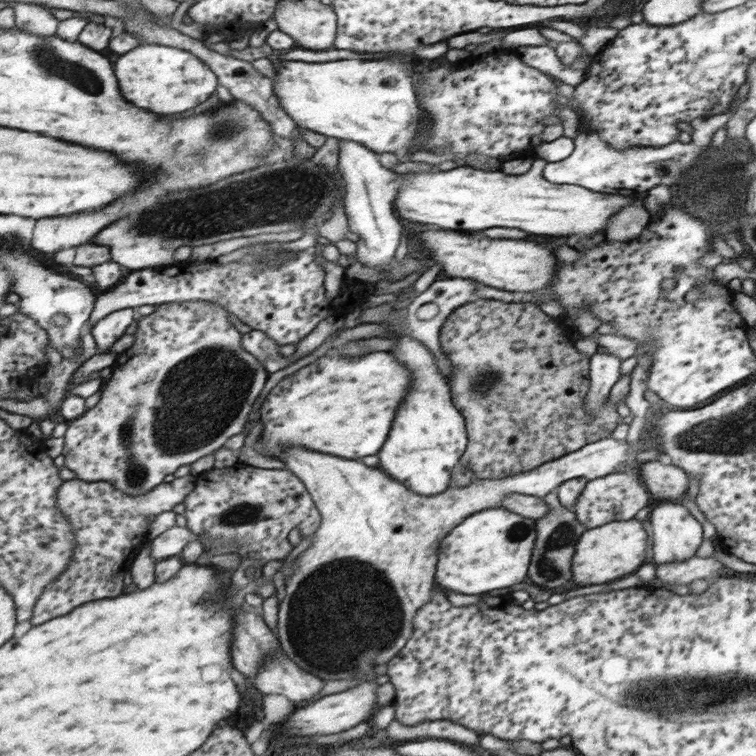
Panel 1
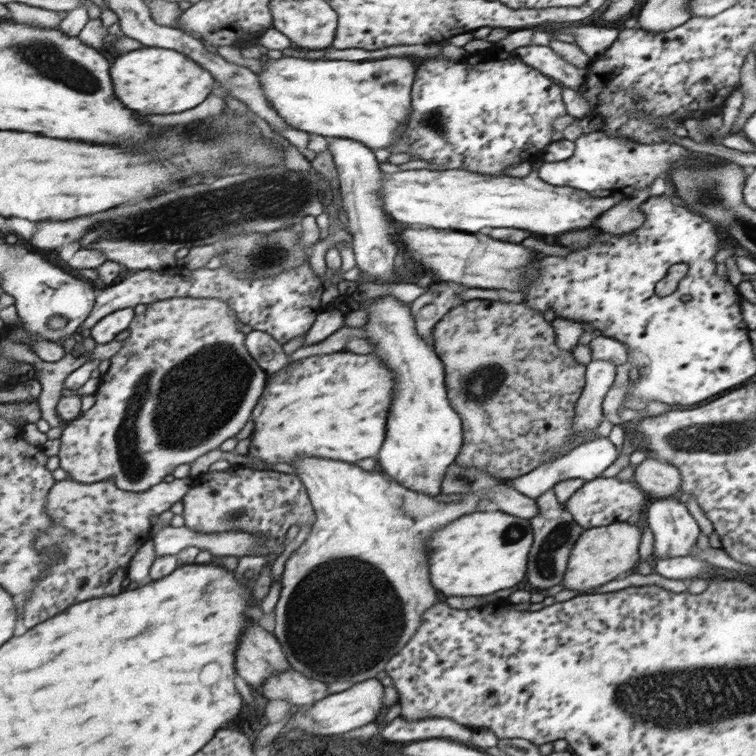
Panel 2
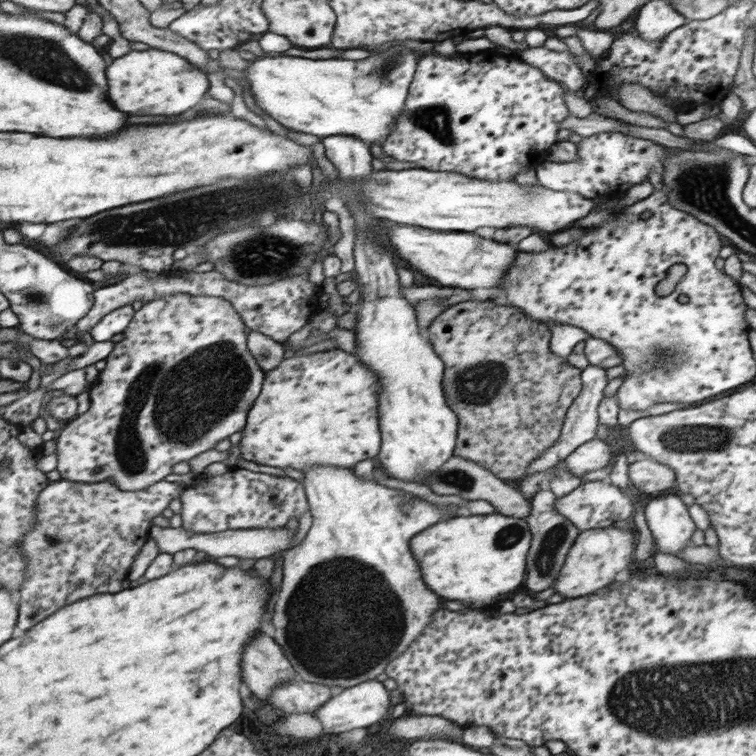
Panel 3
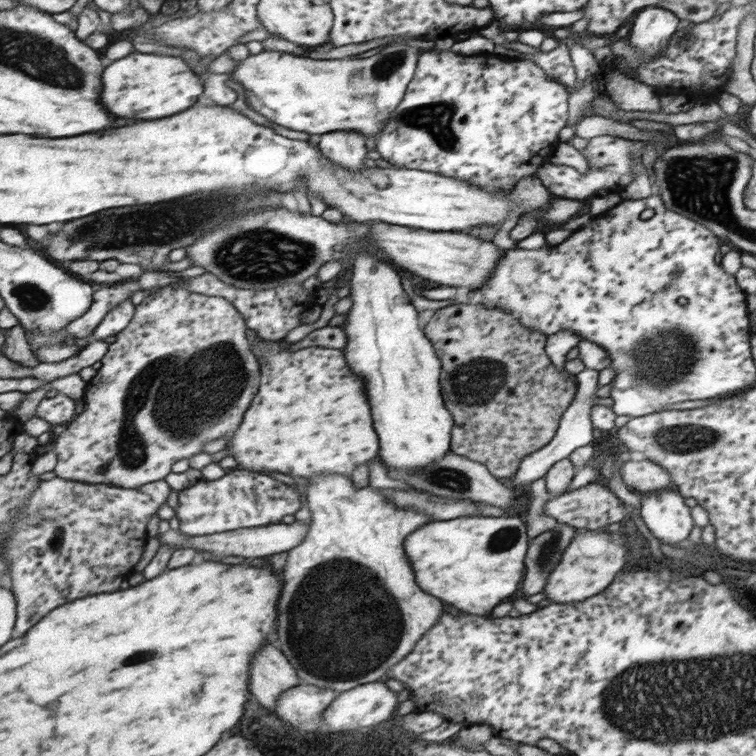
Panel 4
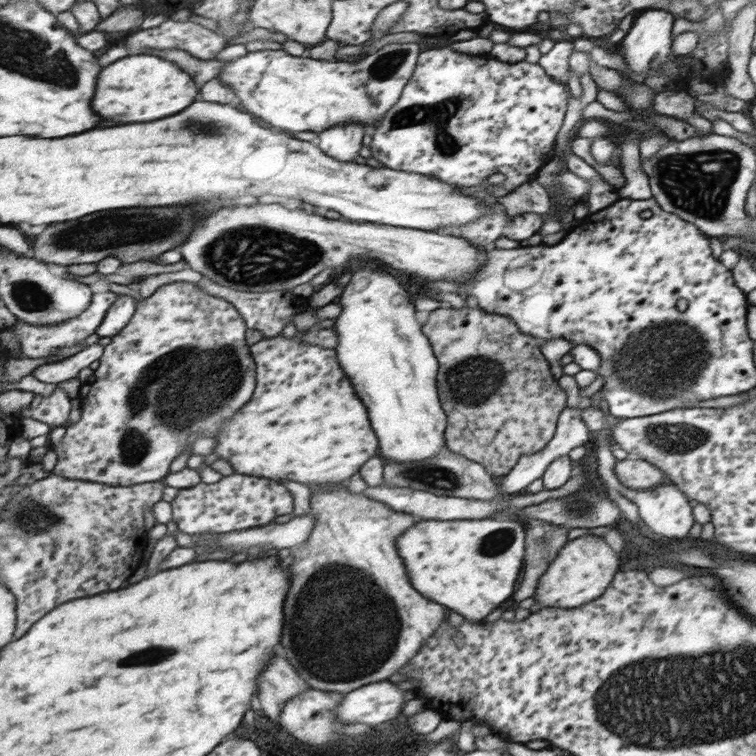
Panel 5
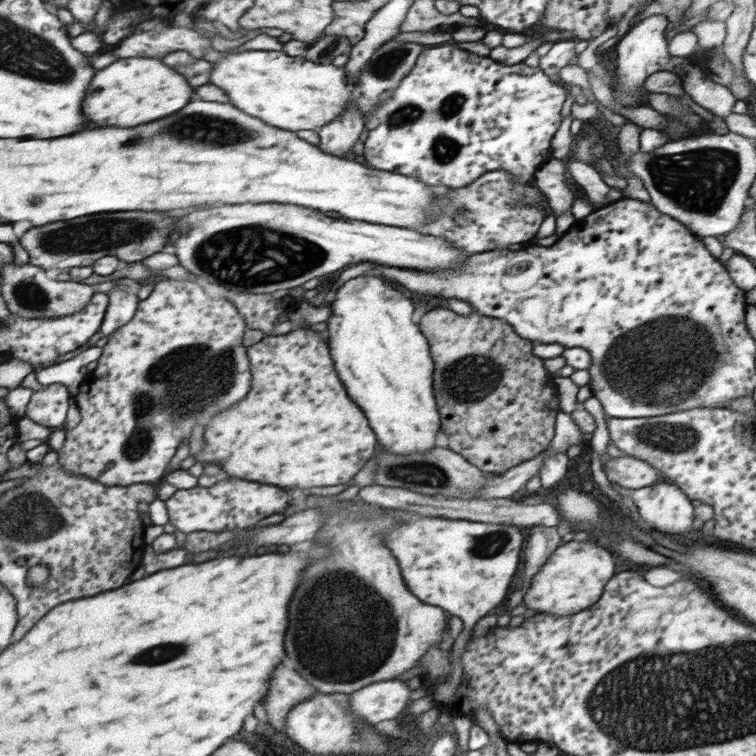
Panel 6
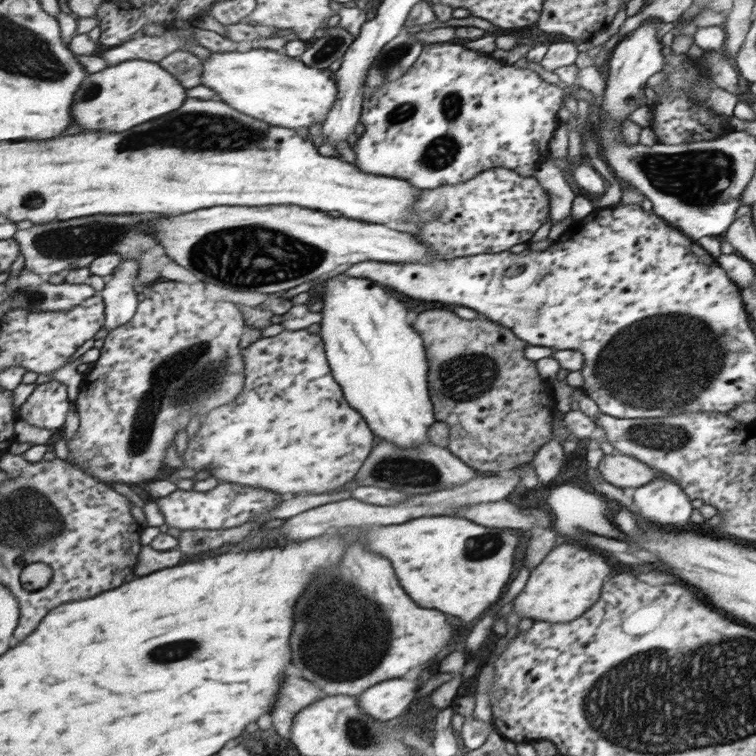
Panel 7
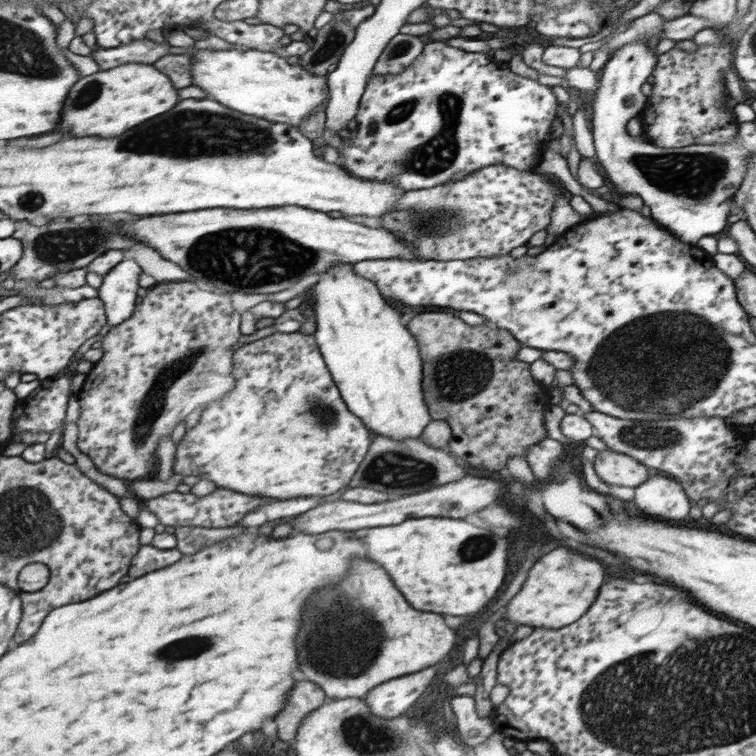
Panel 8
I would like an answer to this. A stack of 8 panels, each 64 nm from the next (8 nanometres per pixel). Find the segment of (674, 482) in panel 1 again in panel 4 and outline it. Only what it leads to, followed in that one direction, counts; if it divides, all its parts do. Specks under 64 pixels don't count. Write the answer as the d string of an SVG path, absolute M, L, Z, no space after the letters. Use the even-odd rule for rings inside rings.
M648 459L624 462L620 476L626 487L638 493L674 487L670 473Z

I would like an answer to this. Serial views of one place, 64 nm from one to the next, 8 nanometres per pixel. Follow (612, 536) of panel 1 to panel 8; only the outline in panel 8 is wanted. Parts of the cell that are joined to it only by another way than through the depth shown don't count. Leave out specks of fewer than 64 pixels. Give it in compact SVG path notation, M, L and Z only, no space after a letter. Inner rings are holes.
M556 548L548 554L544 554L532 568L528 570L527 578L524 580L520 591L506 604L506 613L502 623L506 621L520 626L532 626L532 628L558 629L562 626L572 625L593 604L594 598L604 584L604 568L596 560L582 560L582 556L570 552L568 548Z

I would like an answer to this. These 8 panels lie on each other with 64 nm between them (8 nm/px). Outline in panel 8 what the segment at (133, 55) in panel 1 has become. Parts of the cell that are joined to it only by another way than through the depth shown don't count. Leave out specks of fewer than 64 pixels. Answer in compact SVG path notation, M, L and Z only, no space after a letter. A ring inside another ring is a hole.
M128 64L116 70L99 71L92 76L82 77L70 106L66 106L66 122L62 122L60 132L66 136L86 138L86 136L104 136L116 138L124 132L158 118L180 104L180 92L154 64Z

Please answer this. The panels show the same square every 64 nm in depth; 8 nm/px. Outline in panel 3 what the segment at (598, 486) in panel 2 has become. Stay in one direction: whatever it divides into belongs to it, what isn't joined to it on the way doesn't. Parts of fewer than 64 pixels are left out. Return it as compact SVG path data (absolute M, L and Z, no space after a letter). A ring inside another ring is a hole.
M608 480L583 483L578 488L554 501L558 514L565 516L581 531L610 527L617 520L633 516L633 496L626 496L620 489L614 487Z

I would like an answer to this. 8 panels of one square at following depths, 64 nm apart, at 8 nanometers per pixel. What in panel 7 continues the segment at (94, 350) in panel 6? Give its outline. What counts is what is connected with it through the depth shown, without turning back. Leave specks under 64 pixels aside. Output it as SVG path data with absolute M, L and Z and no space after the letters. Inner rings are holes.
M93 347L79 359L73 360L70 364L64 366L64 368L50 374L40 374L36 382L41 385L52 382L53 380L61 380L69 386L70 399L76 400L81 394L81 388L86 379L85 373L78 372L80 364L89 364L90 362L98 363L102 353L101 348Z

